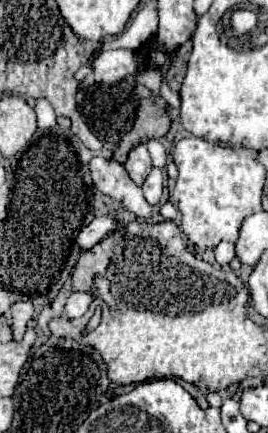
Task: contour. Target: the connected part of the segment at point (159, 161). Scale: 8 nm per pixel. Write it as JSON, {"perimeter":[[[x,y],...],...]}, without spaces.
{"perimeter":[[[149,139],[147,147],[149,147],[149,155],[153,159],[153,165],[163,169],[167,165],[167,149],[157,139]]]}

